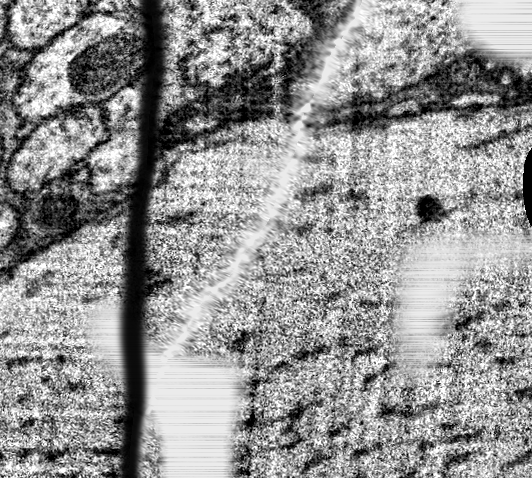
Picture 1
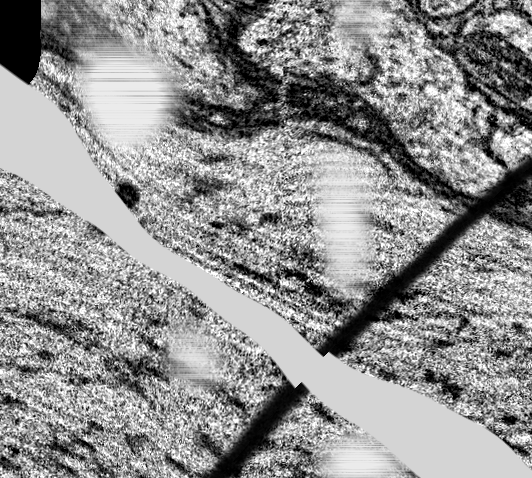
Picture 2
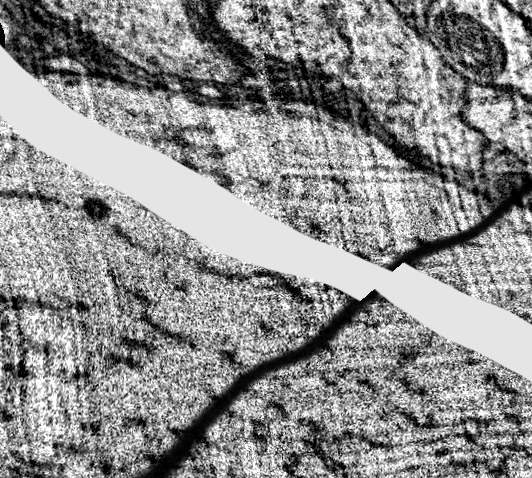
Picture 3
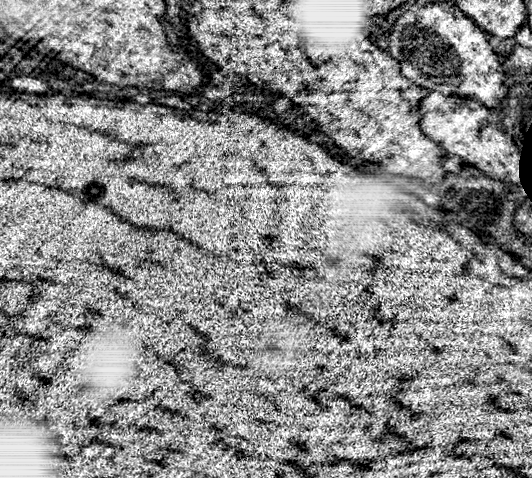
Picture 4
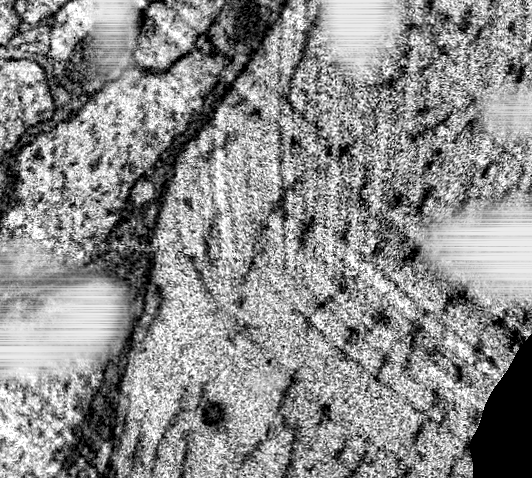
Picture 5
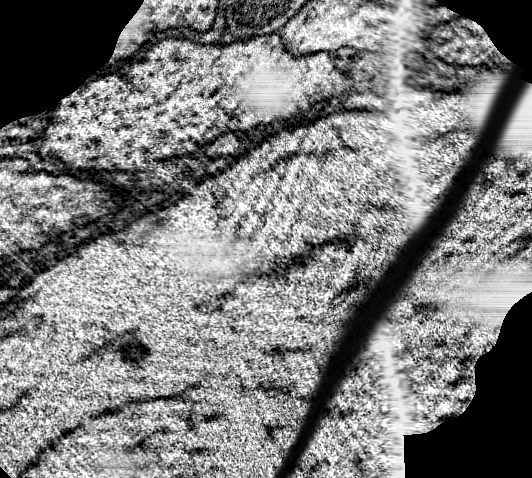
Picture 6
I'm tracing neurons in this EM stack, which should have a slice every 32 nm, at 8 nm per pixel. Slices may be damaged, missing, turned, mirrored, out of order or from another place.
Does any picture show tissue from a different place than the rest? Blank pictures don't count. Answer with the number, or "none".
none

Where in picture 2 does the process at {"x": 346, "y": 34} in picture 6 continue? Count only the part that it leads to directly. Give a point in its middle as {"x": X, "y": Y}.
{"x": 526, "y": 150}

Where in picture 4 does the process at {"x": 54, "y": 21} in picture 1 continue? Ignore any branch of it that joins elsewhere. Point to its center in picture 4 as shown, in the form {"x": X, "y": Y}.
{"x": 495, "y": 5}

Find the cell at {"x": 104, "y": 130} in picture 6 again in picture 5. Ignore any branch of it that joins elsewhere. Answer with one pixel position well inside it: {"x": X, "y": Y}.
{"x": 71, "y": 187}

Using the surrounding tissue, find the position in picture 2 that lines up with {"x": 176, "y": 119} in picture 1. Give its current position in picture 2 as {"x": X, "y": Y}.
{"x": 380, "y": 119}

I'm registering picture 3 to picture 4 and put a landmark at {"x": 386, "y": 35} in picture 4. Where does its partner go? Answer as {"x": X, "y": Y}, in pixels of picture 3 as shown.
{"x": 420, "y": 16}

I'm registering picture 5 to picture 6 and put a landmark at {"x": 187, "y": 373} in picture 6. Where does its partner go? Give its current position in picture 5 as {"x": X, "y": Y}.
{"x": 265, "y": 401}

